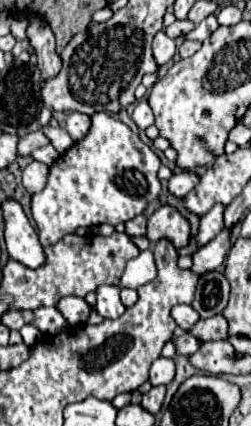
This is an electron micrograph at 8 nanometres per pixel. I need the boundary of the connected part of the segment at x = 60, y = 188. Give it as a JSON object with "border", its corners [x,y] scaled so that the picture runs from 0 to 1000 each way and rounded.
{"border":[[[422,263],[375,268],[359,310],[199,390],[175,446],[127,460],[127,507],[151,531],[167,577],[207,577],[263,549],[303,545],[311,535],[359,535],[414,521],[470,531],[566,502],[574,488],[614,465],[629,465],[637,451],[637,423],[622,413],[629,394],[637,394],[629,362],[598,343],[582,343],[494,286],[446,277]]]}

